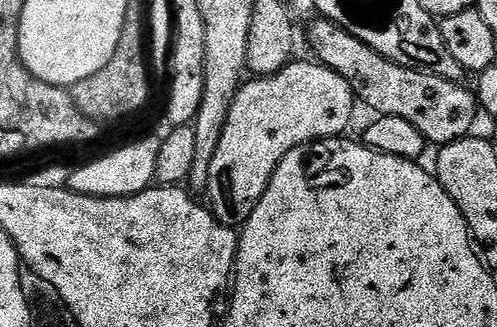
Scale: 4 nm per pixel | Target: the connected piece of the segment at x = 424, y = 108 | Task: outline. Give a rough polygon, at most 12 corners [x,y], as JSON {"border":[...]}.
{"border":[[316,17],[312,55],[372,115],[436,147],[474,131],[474,89],[405,68]]}

